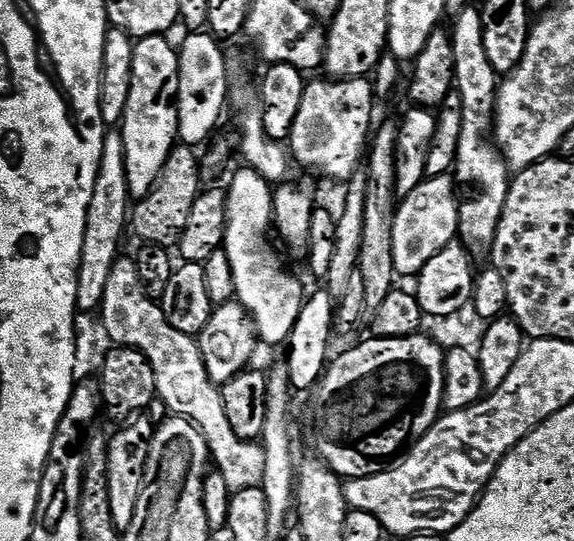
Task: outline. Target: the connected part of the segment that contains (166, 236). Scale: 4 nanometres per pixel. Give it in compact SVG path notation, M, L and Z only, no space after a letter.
M182 143L176 144L171 150L169 159L158 183L151 189L151 193L138 200L136 207L129 217L129 225L140 237L140 242L149 245L159 245L168 251L178 246L185 226L189 223L189 211L193 211L193 203L197 203L201 192L199 185L199 165L201 169L201 157L194 148Z

